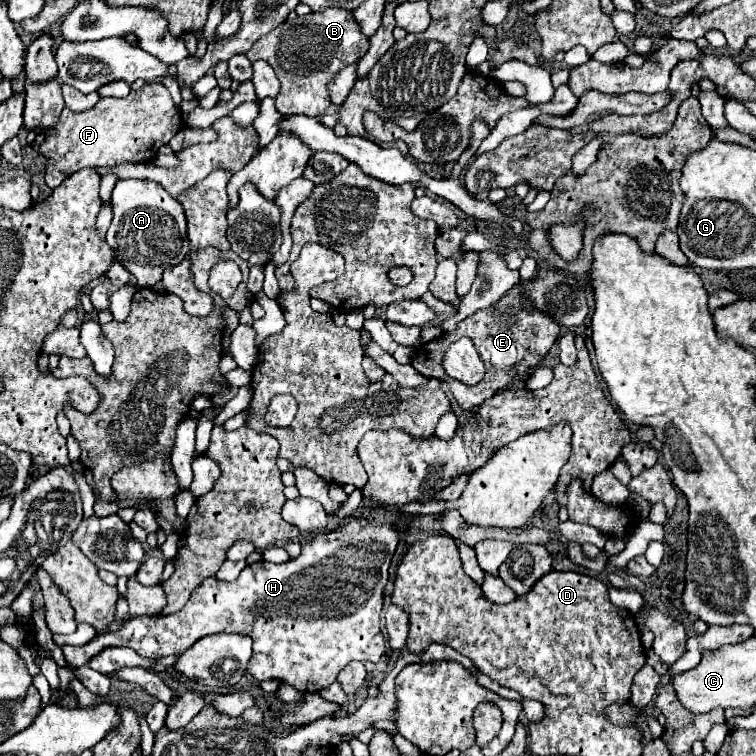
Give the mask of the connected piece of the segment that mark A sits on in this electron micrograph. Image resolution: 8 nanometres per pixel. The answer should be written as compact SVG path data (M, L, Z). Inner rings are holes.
M119 180L111 194L113 222L107 230L107 244L135 278L137 286L153 286L167 266L179 264L191 250L183 206L153 180Z

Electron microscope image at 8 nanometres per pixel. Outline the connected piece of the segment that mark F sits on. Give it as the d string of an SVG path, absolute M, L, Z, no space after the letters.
M161 80L147 82L127 98L99 98L99 102L85 112L71 112L65 108L59 124L45 134L45 140L39 146L39 152L49 160L45 182L49 188L57 188L67 176L81 168L151 162L159 148L167 144L181 126L179 108L173 104L171 94Z

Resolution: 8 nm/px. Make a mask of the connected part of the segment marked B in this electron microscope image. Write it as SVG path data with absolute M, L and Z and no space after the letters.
M325 8L323 12L311 12L307 16L297 16L285 20L267 36L259 38L253 48L245 54L251 63L265 60L275 70L281 80L281 90L277 94L277 108L281 114L305 114L319 118L329 106L329 88L331 78L345 68L363 58L369 48L369 38L359 32L353 12L341 8Z

